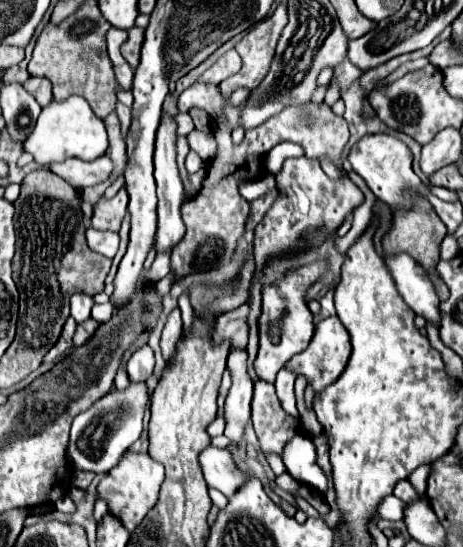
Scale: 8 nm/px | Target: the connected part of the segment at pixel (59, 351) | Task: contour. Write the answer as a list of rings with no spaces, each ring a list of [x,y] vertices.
[[[70,316],[70,318],[66,320],[66,324],[64,324],[62,336],[60,336],[58,342],[54,344],[54,348],[44,356],[44,362],[52,362],[52,360],[56,360],[58,356],[62,356],[62,354],[66,354],[66,352],[72,350],[72,336],[74,336],[74,330],[76,330],[76,322],[74,322],[74,318]]]

